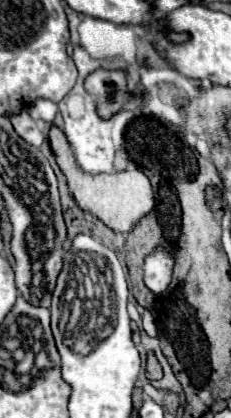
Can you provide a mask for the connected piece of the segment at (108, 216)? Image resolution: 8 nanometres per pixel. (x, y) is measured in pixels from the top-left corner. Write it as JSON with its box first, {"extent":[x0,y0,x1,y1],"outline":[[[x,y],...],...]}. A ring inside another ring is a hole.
{"extent":[49,125,155,233],"outline":[[[53,125],[51,131],[49,131],[49,143],[51,143],[51,149],[55,153],[59,169],[67,177],[69,193],[73,195],[77,205],[83,211],[89,211],[91,215],[99,217],[113,231],[117,231],[117,233],[131,231],[133,225],[153,209],[155,195],[153,195],[153,189],[151,189],[151,183],[149,183],[147,175],[141,169],[115,171],[115,173],[97,173],[97,175],[91,175],[91,173],[83,171],[79,167],[77,159],[75,159],[75,153],[73,153],[63,129],[59,129],[57,125]]]}

